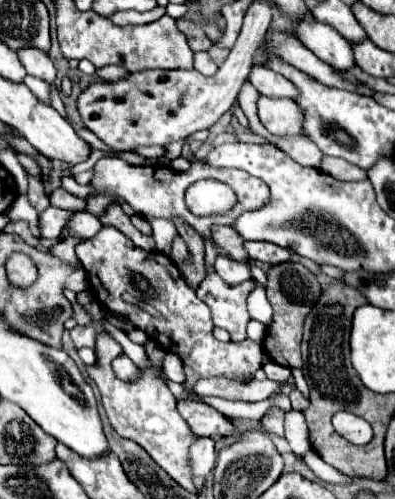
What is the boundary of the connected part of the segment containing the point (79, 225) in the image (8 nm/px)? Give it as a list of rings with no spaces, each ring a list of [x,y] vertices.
[[[81,211],[71,221],[71,227],[69,227],[67,235],[83,235],[84,238],[89,239],[97,234],[101,227],[103,225],[101,225],[99,219],[95,219],[95,215],[87,215],[85,211]]]

